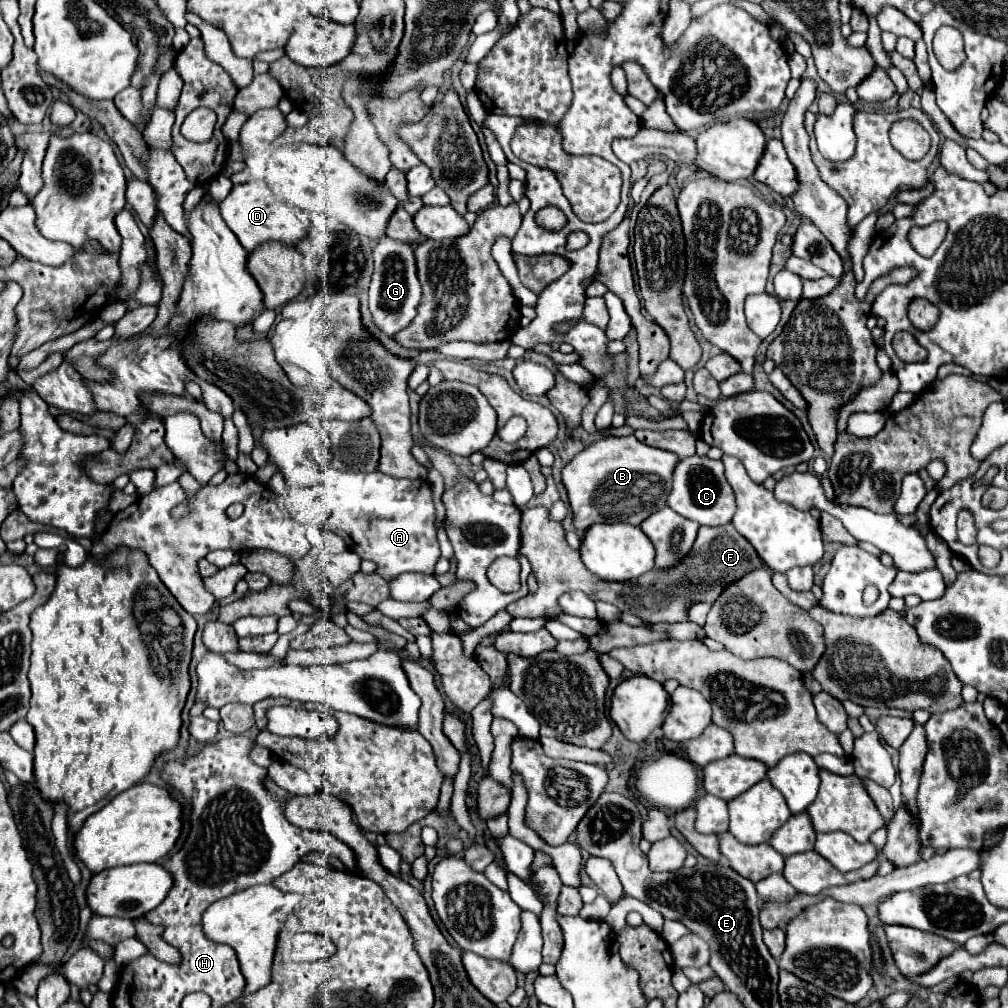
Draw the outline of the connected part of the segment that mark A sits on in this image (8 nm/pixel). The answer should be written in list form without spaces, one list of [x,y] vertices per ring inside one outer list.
[[[322,417],[320,421],[313,421],[312,426],[311,423],[304,422],[292,425],[288,429],[264,431],[264,435],[262,435],[262,445],[266,447],[268,457],[278,465],[278,471],[284,473],[286,485],[290,489],[290,493],[284,497],[286,511],[290,513],[290,517],[296,517],[302,523],[304,535],[320,535],[328,553],[354,551],[356,555],[360,555],[360,559],[374,561],[376,573],[386,581],[392,581],[398,575],[410,573],[410,571],[420,571],[420,573],[432,575],[434,565],[440,559],[440,547],[438,547],[436,527],[434,527],[434,503],[432,503],[430,485],[426,481],[394,479],[380,471],[352,473],[352,471],[332,469],[330,467],[332,466],[332,451],[330,451],[332,439],[328,438],[330,421],[337,420]]]

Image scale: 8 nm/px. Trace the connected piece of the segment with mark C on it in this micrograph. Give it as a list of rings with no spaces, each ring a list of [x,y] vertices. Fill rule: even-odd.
[[[698,455],[682,459],[676,465],[672,493],[668,495],[668,507],[700,525],[720,527],[720,525],[730,523],[736,513],[736,497],[730,483],[724,477],[722,461],[714,461],[714,459],[698,457]]]

